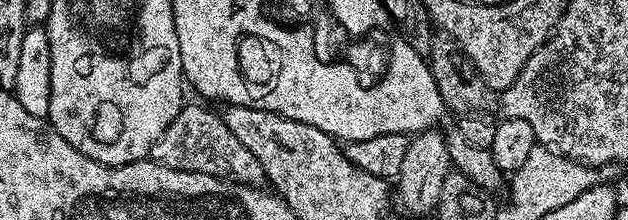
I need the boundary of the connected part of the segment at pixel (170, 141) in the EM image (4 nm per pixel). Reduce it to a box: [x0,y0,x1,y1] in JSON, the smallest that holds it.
[150,103,264,186]

